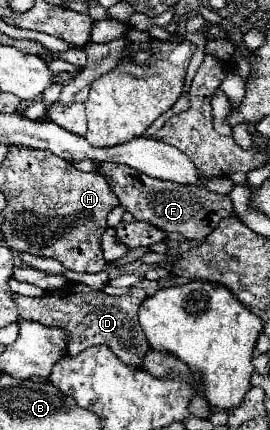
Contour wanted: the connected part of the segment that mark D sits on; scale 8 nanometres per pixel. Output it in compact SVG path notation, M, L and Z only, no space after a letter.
M68 282L64 288L46 292L42 298L16 296L20 318L34 320L44 326L58 326L68 330L68 356L76 356L92 344L108 346L124 364L142 368L142 356L148 350L146 336L138 324L138 306L146 298L142 288L132 288L124 296L108 296L102 290L92 290L84 284Z

